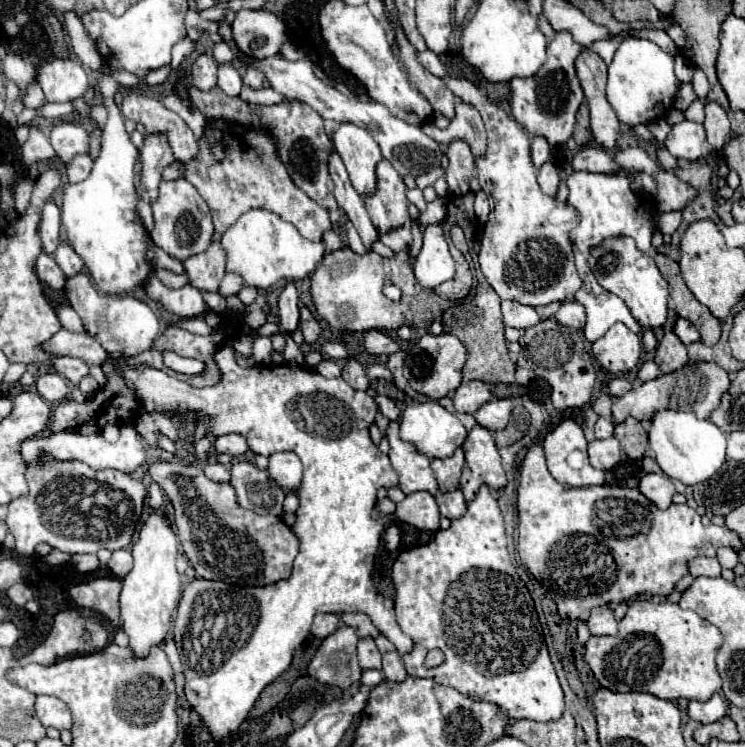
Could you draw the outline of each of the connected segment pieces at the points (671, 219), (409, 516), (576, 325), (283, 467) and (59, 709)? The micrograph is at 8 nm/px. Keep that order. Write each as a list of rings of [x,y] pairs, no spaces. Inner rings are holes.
[[[670,211],[670,213],[660,213],[658,227],[664,235],[672,235],[682,223],[682,211]]]
[[[426,491],[410,493],[402,503],[396,505],[396,517],[406,525],[412,525],[422,531],[440,529],[440,511],[434,497]]]
[[[564,301],[556,313],[556,319],[560,325],[572,327],[572,329],[582,329],[586,323],[586,311],[576,301]]]
[[[274,453],[270,455],[268,473],[282,489],[292,491],[300,487],[302,463],[296,453]]]
[[[38,695],[36,715],[44,727],[56,727],[60,731],[72,727],[72,713],[68,711],[68,705],[56,697]]]

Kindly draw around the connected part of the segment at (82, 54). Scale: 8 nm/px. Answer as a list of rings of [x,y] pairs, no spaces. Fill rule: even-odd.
[[[70,11],[70,13],[64,15],[64,21],[66,21],[66,31],[68,31],[70,39],[72,39],[72,49],[74,49],[76,57],[78,57],[86,67],[90,67],[90,69],[100,69],[104,63],[102,63],[100,53],[96,51],[92,39],[88,37],[88,33],[86,33],[86,29],[84,29],[80,17]]]

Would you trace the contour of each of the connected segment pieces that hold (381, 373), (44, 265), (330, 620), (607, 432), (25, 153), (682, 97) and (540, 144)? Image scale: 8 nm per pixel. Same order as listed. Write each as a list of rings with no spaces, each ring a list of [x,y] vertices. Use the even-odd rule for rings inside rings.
[[[370,365],[366,367],[366,377],[372,381],[372,379],[386,379],[386,381],[392,381],[392,373],[386,365]]]
[[[42,253],[38,259],[36,259],[36,273],[38,273],[38,279],[48,283],[54,291],[60,291],[66,283],[66,277],[64,273],[60,271],[60,267],[56,265],[56,261],[48,255],[48,253]]]
[[[318,613],[314,617],[314,623],[311,626],[311,635],[316,639],[323,640],[338,629],[338,615],[332,613]]]
[[[600,417],[600,419],[596,421],[596,425],[594,425],[594,433],[596,433],[598,439],[612,437],[612,435],[614,435],[614,423],[612,423],[612,419],[604,419],[604,417]]]
[[[30,127],[30,137],[22,145],[22,161],[26,165],[34,163],[52,163],[56,159],[56,151],[52,149],[48,137],[44,137],[36,127]]]
[[[688,83],[688,85],[682,85],[680,91],[678,91],[678,95],[676,95],[678,107],[680,107],[680,109],[686,109],[694,99],[696,99],[696,93],[694,93],[692,85],[690,85],[690,83]]]
[[[532,137],[532,163],[540,167],[550,159],[550,145],[544,137]]]

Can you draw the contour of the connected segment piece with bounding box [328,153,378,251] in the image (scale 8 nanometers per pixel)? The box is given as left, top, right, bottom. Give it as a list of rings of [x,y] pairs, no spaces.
[[[338,153],[330,155],[328,167],[330,167],[330,177],[332,177],[334,185],[336,185],[334,197],[336,197],[338,205],[344,209],[344,213],[348,215],[348,219],[352,221],[352,225],[356,227],[358,235],[362,237],[362,243],[364,243],[366,251],[372,251],[372,243],[378,241],[378,231],[372,225],[372,221],[370,221],[370,217],[366,213],[366,207],[364,207],[360,195],[350,185],[346,167],[344,167],[342,159],[338,157]]]

